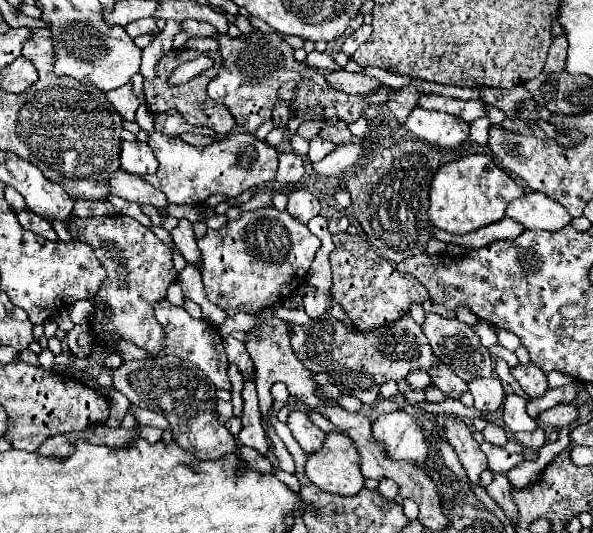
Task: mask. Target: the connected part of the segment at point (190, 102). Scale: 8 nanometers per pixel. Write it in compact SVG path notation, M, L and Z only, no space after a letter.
M172 49L172 51L168 51L168 55L164 55L164 57L158 61L154 81L144 79L144 95L146 95L146 101L148 101L148 109L150 109L152 113L166 113L166 111L174 109L174 111L180 113L180 115L186 119L186 123L190 123L190 125L206 125L206 127L216 129L216 133L228 135L228 133L232 131L232 127L234 127L234 117L230 115L230 111L228 111L224 105L214 103L214 101L208 97L208 93L206 93L206 87L208 87L210 79L218 75L220 65L222 65L222 57L220 57L218 51L210 51L210 53L208 53L208 55L214 59L214 67L210 67L208 71L204 71L200 77L196 77L196 79L192 79L190 83L180 85L180 87L168 85L170 73L172 73L178 65L182 65L182 63L186 63L186 61L190 61L190 59L196 59L200 53L202 53L202 51L198 51L198 49Z

